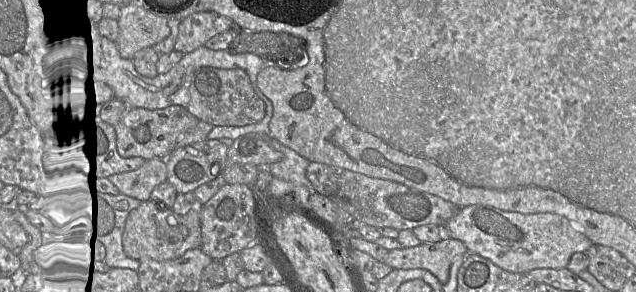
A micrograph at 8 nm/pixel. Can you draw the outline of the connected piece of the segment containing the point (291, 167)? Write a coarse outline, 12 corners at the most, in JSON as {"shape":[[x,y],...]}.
{"shape":[[271,136],[269,144],[282,154],[267,167],[276,178],[315,192],[306,176],[310,161]]}

